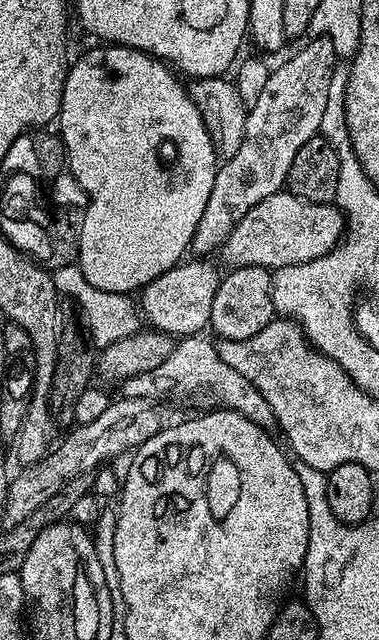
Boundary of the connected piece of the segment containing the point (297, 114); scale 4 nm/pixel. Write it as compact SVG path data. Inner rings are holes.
M313 36L310 42L263 80L259 97L247 110L239 152L218 168L208 205L204 207L204 214L190 242L190 251L198 254L195 256L206 257L213 250L219 250L240 217L265 197L283 190L296 153L311 137L319 134L338 56L328 37Z

